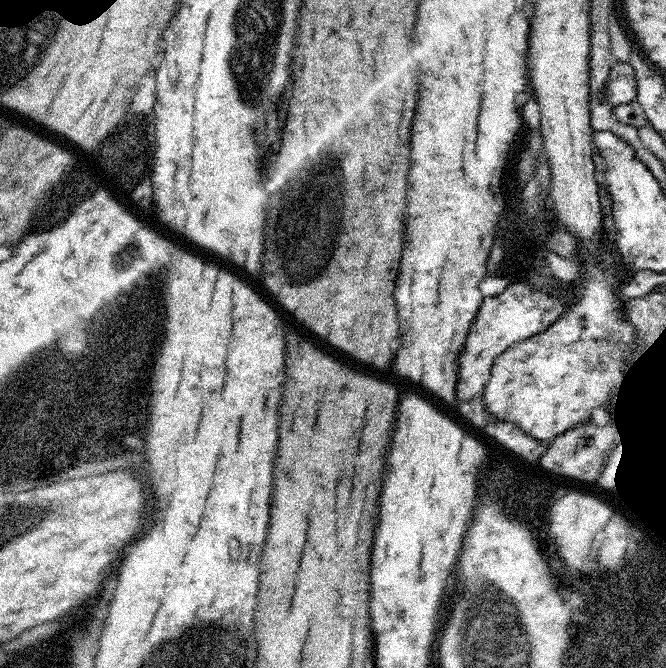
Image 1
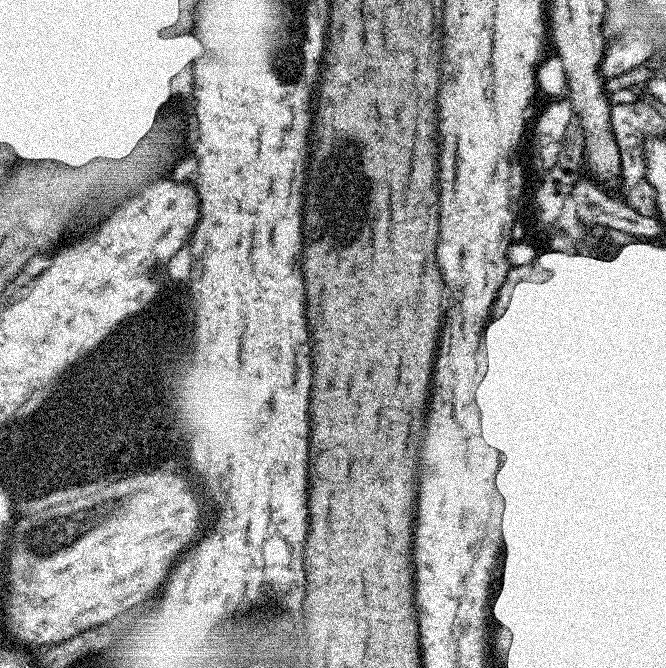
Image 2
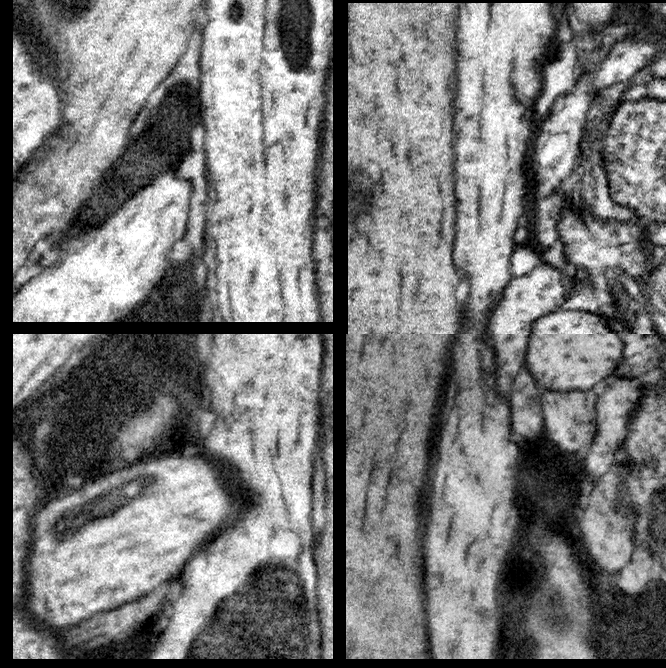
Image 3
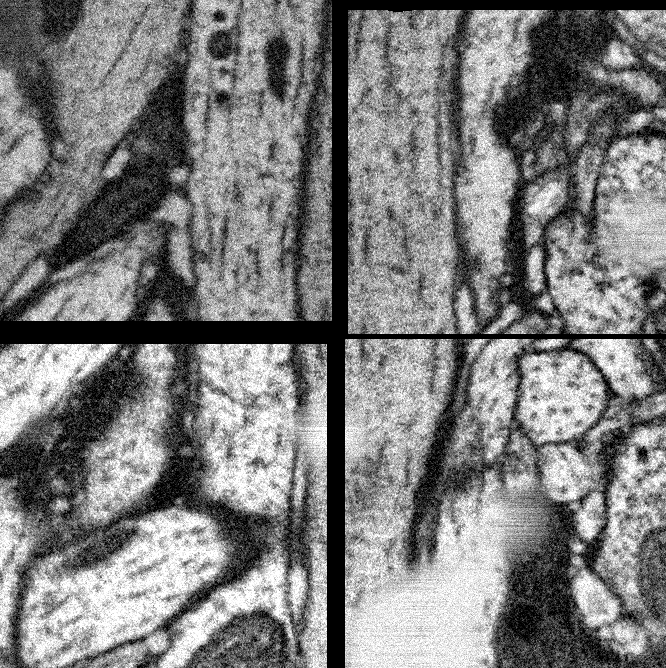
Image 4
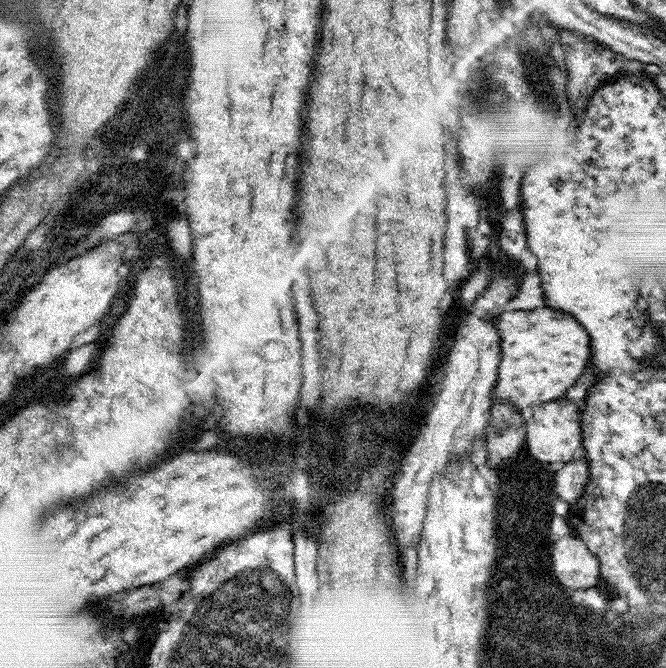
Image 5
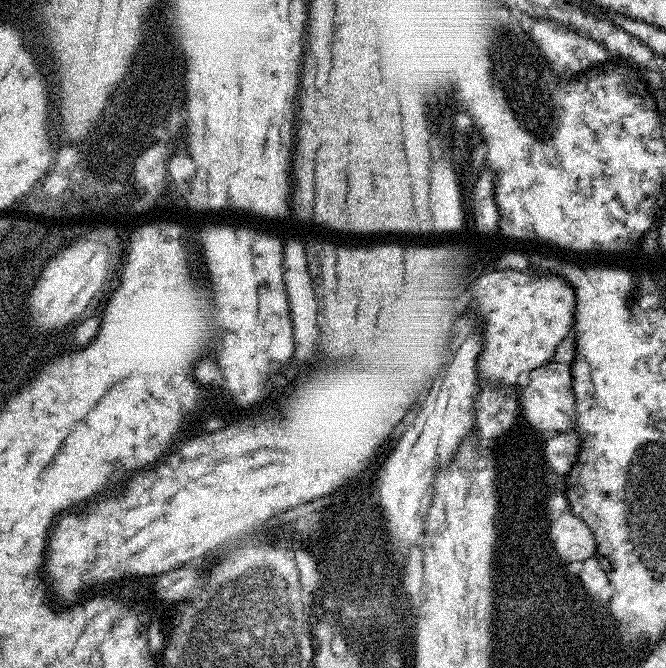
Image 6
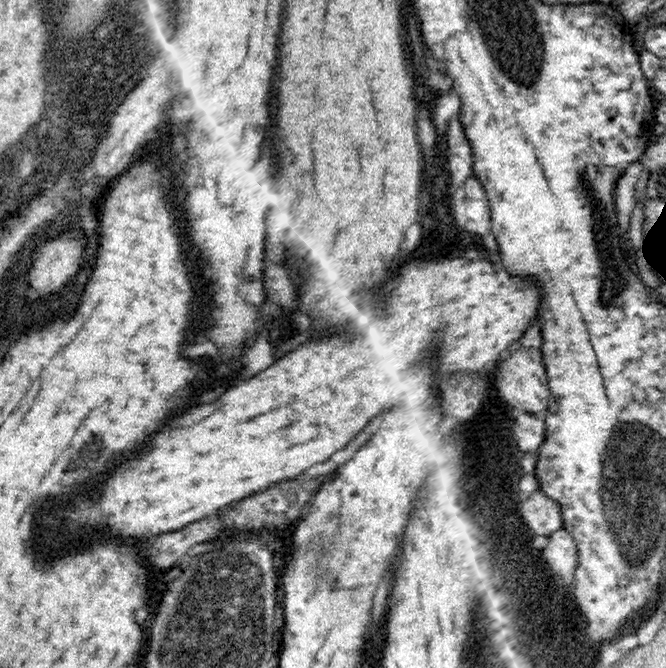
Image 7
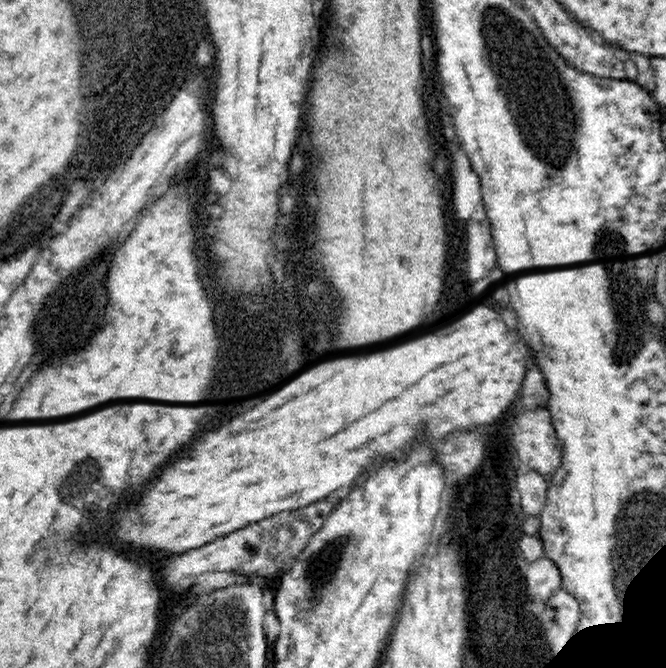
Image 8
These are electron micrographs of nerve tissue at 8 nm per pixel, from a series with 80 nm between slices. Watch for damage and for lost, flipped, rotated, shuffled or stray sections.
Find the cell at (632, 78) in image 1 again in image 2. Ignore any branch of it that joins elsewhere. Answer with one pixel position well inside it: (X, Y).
(635, 48)

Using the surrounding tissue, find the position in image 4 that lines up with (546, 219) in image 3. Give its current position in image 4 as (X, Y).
(545, 261)

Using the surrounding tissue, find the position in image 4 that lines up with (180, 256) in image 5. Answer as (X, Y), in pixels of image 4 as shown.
(183, 273)

